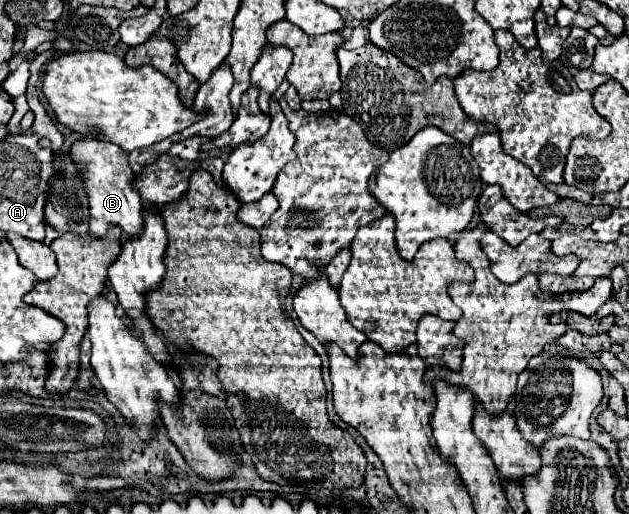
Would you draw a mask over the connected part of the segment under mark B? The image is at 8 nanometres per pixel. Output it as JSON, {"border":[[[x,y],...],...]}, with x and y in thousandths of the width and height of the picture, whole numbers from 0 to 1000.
{"border":[[[134,263],[114,286],[114,309],[127,317],[127,333],[143,387],[143,457],[162,465],[175,438],[188,438],[203,465],[219,465],[229,446],[229,395],[213,368],[213,337],[203,321],[203,294],[169,274],[156,274],[146,263]]]}

